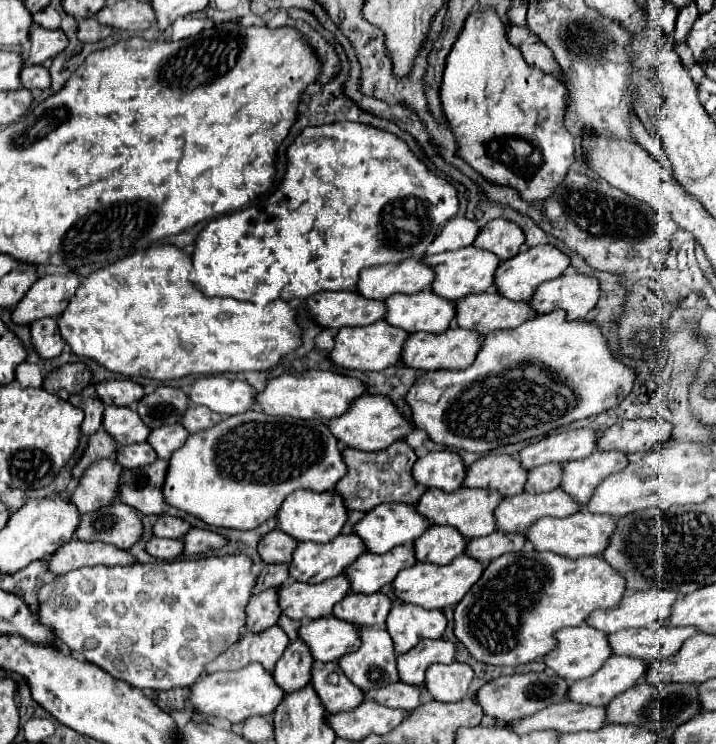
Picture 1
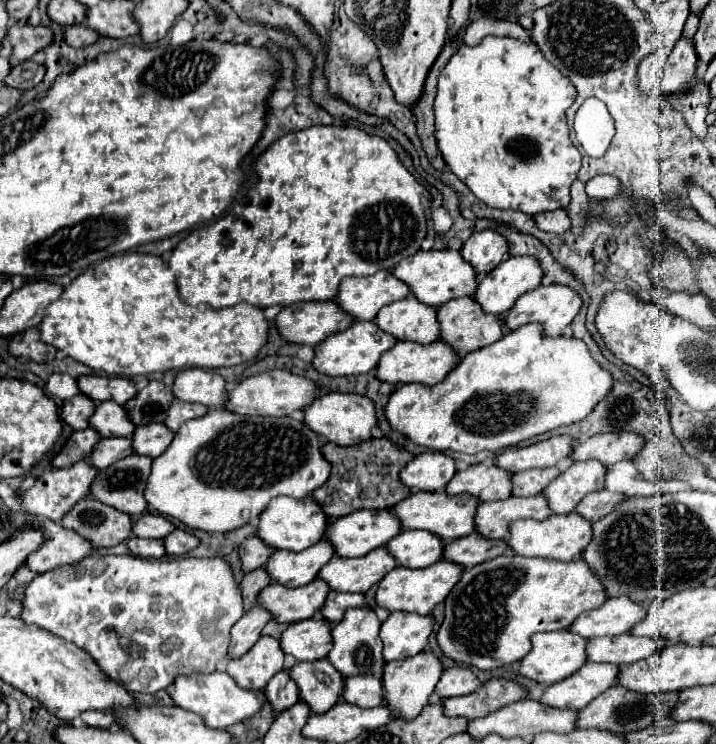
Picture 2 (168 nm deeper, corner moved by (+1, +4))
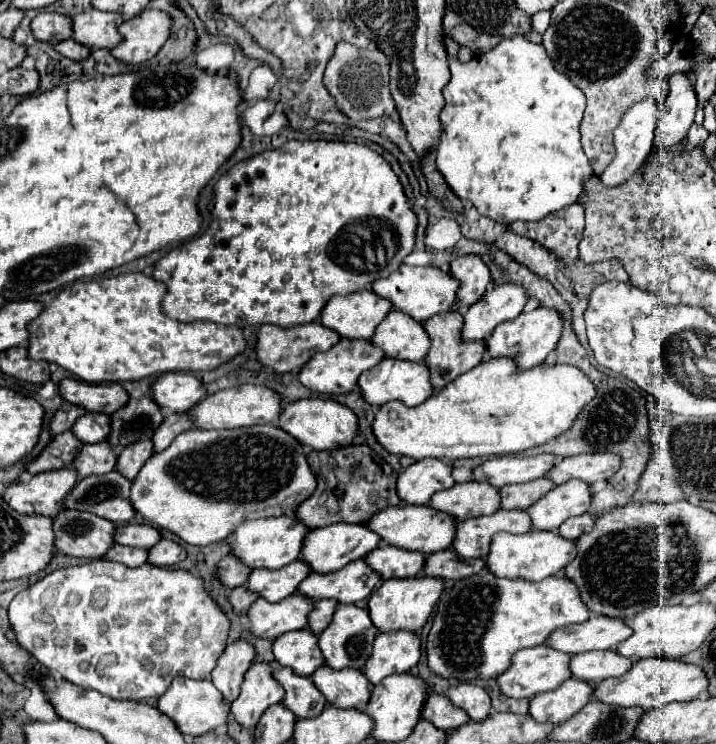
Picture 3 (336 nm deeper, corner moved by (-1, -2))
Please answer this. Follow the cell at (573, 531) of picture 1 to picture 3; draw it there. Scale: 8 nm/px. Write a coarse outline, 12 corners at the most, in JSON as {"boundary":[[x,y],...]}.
{"boundary":[[558,532],[494,534],[484,558],[498,578],[538,582],[574,560]]}

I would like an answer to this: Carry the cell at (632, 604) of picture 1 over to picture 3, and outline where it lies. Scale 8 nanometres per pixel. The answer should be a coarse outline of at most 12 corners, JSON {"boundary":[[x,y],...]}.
{"boundary":[[590,614],[558,628],[546,646],[572,656],[610,650],[632,630],[624,620]]}

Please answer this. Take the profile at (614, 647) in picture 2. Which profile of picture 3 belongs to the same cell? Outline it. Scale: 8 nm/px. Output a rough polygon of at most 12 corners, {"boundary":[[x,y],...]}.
{"boundary":[[614,650],[570,658],[572,678],[598,684],[632,666]]}

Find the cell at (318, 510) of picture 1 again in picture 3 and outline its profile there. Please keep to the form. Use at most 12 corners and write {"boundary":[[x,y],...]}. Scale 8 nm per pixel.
{"boundary":[[292,516],[242,522],[228,538],[248,568],[300,558],[308,528]]}

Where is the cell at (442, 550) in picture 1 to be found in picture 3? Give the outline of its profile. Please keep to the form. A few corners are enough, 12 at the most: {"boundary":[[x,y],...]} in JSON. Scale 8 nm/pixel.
{"boundary":[[380,546],[364,560],[382,580],[416,578],[426,558]]}

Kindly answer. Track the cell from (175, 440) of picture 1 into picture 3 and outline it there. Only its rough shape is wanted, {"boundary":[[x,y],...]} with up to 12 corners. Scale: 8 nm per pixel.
{"boundary":[[152,442],[130,444],[118,456],[116,472],[134,480],[154,454]]}

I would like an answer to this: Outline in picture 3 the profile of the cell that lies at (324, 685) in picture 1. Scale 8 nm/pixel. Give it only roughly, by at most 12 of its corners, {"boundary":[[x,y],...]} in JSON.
{"boundary":[[274,668],[286,692],[282,704],[296,718],[314,718],[326,698],[312,678]]}

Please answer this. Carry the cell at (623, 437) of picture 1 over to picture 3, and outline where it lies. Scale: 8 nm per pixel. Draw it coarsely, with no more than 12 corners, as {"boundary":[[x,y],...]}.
{"boundary":[[616,454],[562,458],[548,478],[564,484],[608,480],[618,472]]}

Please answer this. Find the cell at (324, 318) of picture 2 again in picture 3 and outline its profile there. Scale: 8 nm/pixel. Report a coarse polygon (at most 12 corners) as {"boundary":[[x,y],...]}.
{"boundary":[[316,320],[258,328],[254,352],[278,374],[304,366],[340,336]]}

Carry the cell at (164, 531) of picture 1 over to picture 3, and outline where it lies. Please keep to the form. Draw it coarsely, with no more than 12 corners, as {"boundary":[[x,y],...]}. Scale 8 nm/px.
{"boundary":[[120,524],[114,542],[150,550],[160,540],[148,524]]}

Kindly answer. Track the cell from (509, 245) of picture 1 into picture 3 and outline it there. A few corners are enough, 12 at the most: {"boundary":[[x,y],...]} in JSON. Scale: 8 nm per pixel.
{"boundary":[[474,254],[454,258],[460,282],[456,308],[476,304],[490,284],[490,270]]}

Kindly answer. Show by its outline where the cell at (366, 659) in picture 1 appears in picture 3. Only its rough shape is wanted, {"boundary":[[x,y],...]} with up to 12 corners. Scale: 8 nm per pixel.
{"boundary":[[338,604],[318,648],[332,668],[364,670],[378,630]]}

